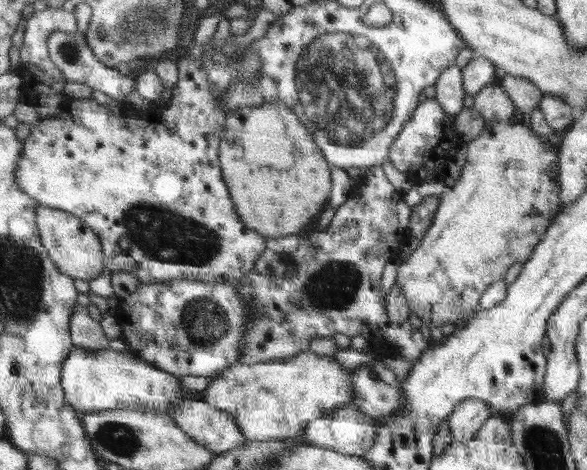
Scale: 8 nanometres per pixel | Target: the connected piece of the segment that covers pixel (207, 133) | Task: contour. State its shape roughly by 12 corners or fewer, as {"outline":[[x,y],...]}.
{"outline":[[203,61],[158,125],[73,99],[17,186],[94,227],[110,273],[240,285],[266,238],[219,164]]}

